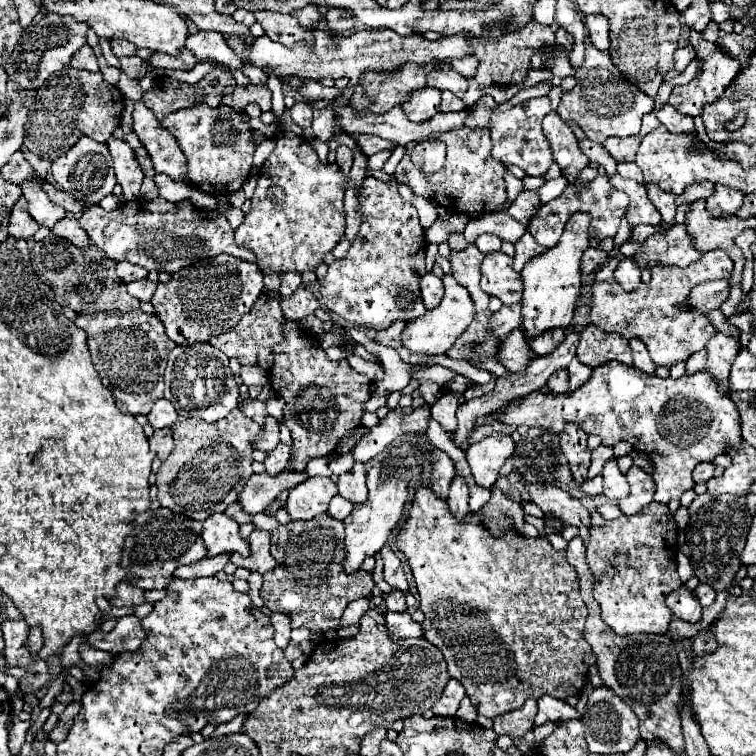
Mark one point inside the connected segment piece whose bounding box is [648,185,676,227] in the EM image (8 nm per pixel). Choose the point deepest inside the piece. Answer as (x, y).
(665, 203)

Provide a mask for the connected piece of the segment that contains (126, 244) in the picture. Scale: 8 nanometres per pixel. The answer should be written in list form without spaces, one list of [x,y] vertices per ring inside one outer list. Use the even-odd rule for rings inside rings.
[[[138,197],[134,201],[122,203],[122,207],[114,211],[104,211],[100,205],[90,205],[82,211],[78,223],[108,259],[114,259],[116,263],[130,261],[144,267],[146,271],[164,271],[172,275],[198,259],[216,257],[220,253],[234,255],[244,261],[256,261],[250,251],[244,251],[234,243],[234,229],[222,213],[202,211],[186,201],[170,203],[162,197]]]

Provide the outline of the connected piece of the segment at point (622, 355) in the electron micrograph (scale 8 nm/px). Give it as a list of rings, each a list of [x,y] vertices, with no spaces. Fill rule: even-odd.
[[[588,325],[580,333],[580,345],[576,357],[590,367],[598,367],[612,359],[632,365],[628,341],[616,333],[606,333],[594,325]]]

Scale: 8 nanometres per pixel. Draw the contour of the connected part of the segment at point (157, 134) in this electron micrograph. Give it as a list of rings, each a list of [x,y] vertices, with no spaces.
[[[136,101],[132,117],[134,117],[134,131],[138,139],[144,143],[156,173],[166,173],[174,181],[186,181],[188,165],[176,139],[160,127],[154,113],[142,101]]]

